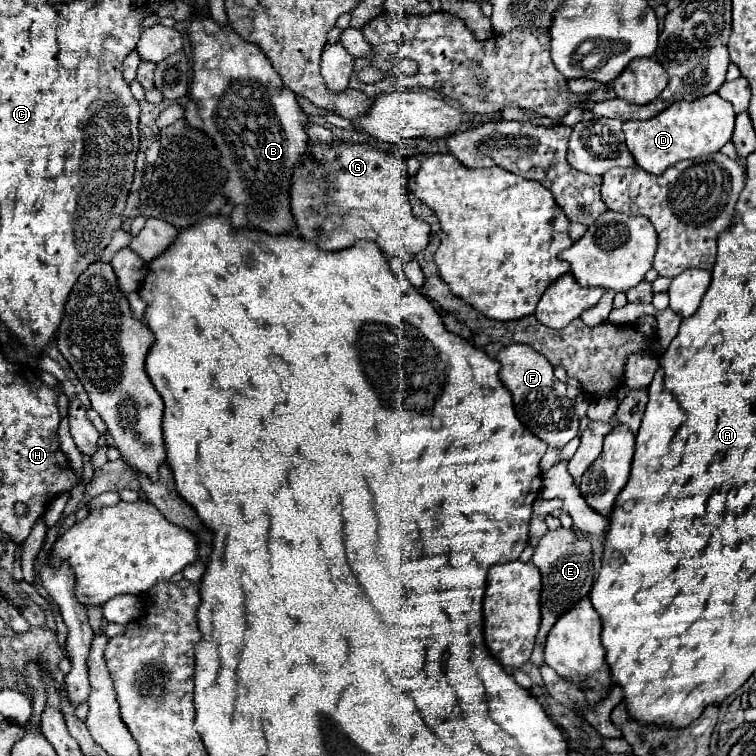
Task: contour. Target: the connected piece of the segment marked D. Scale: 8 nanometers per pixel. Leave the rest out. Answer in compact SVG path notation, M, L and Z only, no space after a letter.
M717 92L693 102L675 102L661 114L649 120L629 120L623 124L623 134L635 164L651 174L663 174L671 164L695 156L719 152L729 142L735 126L735 112Z

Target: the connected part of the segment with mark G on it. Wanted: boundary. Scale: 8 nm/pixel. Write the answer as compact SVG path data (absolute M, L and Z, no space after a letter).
M337 142L333 146L313 146L303 158L303 166L295 170L291 186L291 212L297 222L297 230L305 240L313 240L325 252L337 252L351 248L357 240L375 242L385 256L415 258L429 244L429 224L411 214L407 198L407 170L405 160L393 158L369 144Z

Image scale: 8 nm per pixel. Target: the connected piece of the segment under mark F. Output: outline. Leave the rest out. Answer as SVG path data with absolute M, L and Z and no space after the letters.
M513 344L505 346L499 352L497 360L501 362L499 378L511 392L515 412L525 428L529 428L549 446L565 446L571 438L579 434L579 418L573 410L573 400L567 398L565 384L555 380L553 366L539 352L535 352L527 344Z

